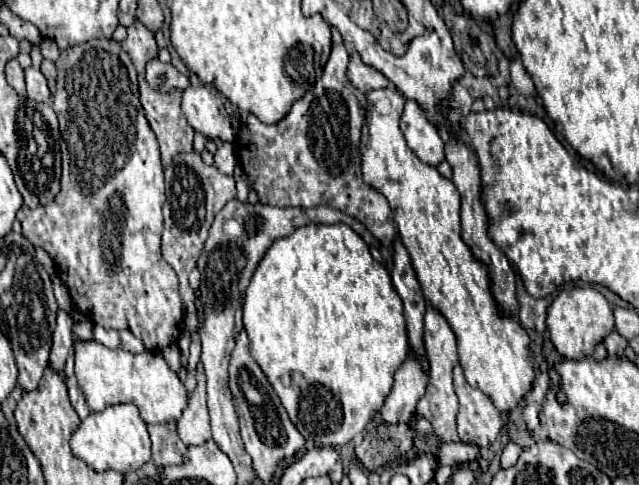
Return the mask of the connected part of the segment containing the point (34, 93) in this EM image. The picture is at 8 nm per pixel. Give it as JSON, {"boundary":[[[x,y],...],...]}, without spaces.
{"boundary":[[[28,67],[26,69],[26,91],[28,91],[28,97],[32,101],[48,101],[50,97],[50,91],[48,91],[48,85],[46,85],[46,79],[40,71],[36,71],[34,67]]]}

